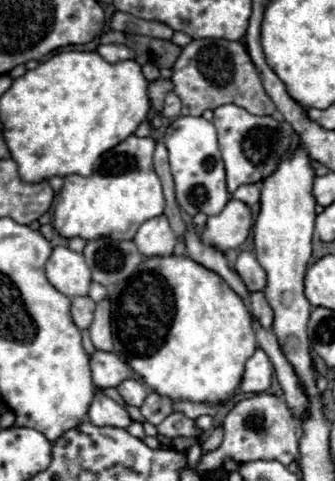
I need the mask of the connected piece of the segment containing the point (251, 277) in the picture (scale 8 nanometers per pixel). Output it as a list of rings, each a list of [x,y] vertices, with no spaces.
[[[243,251],[237,261],[235,261],[235,271],[239,273],[239,277],[243,279],[245,287],[249,293],[255,291],[265,291],[267,287],[267,273],[263,271],[263,267],[257,263],[255,255],[249,251]]]

